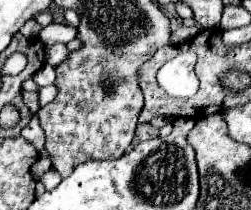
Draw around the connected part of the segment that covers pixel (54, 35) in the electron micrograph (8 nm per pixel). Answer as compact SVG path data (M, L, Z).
M50 23L50 25L42 27L42 31L40 31L40 35L38 35L38 39L40 39L40 43L42 43L44 47L50 47L50 45L54 45L54 43L68 43L68 41L72 41L74 37L76 37L74 27L70 27L70 25L60 25L60 23Z

